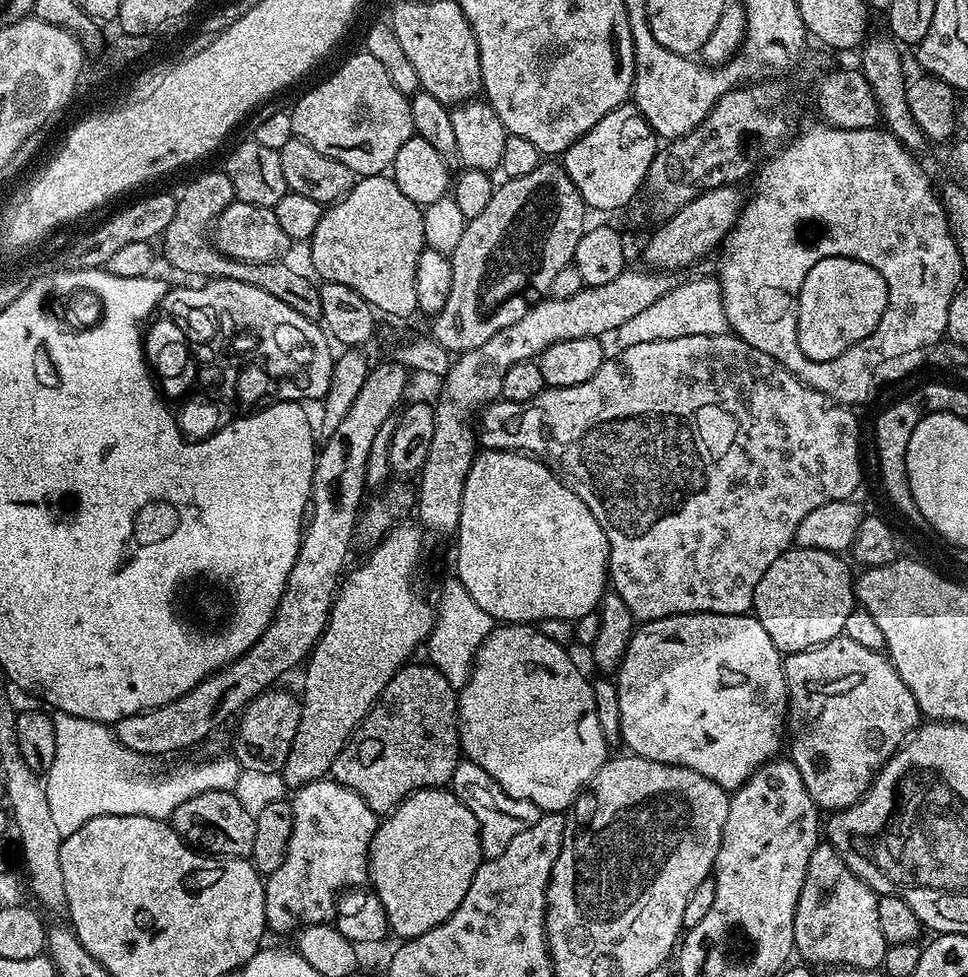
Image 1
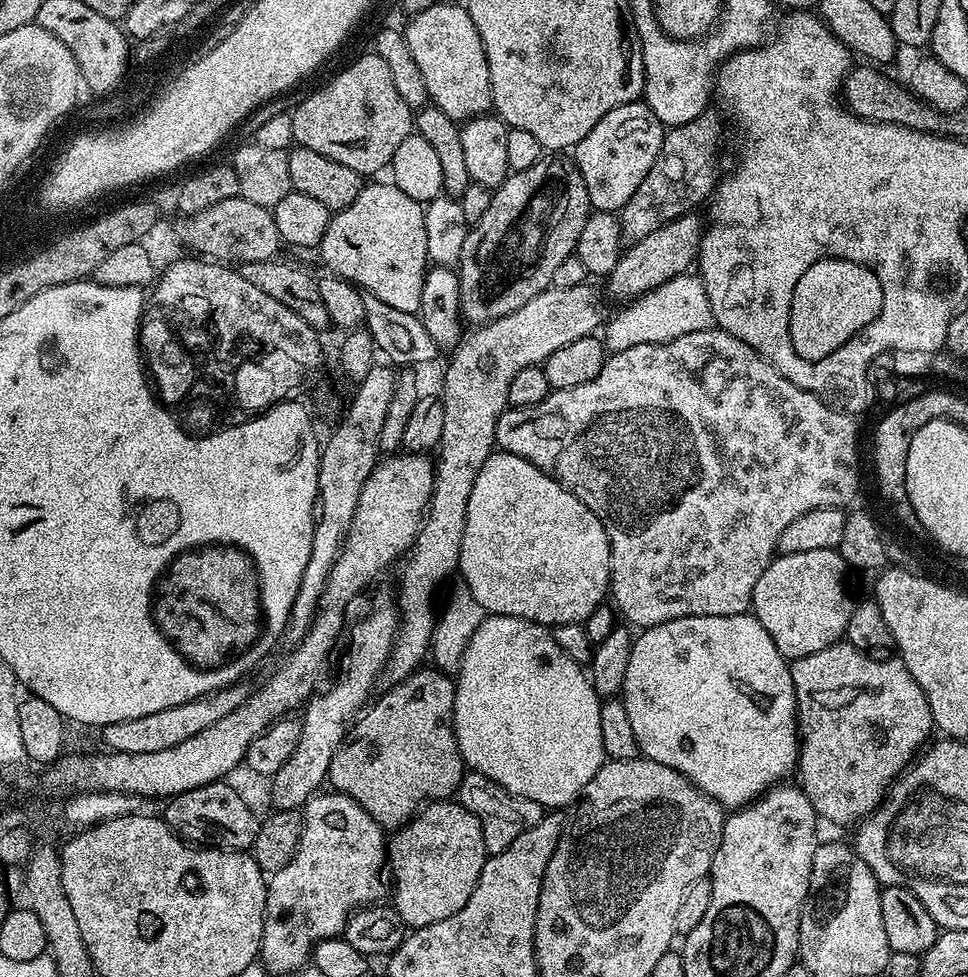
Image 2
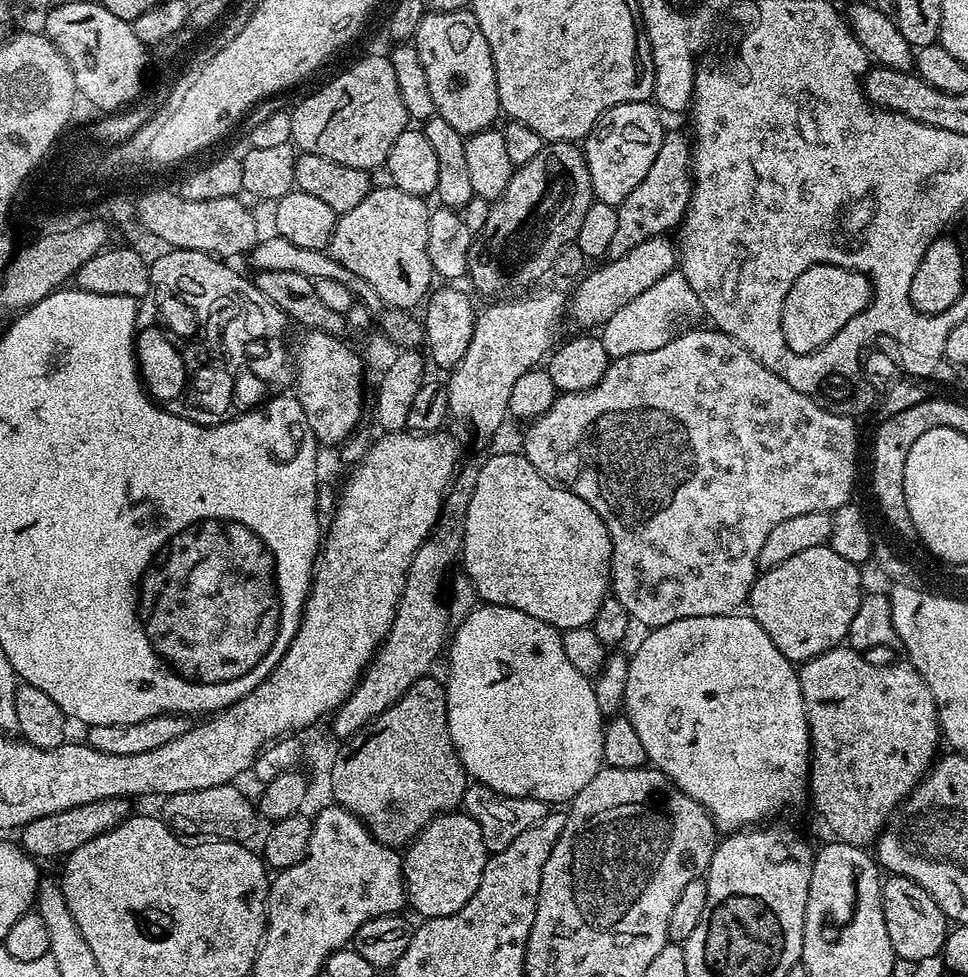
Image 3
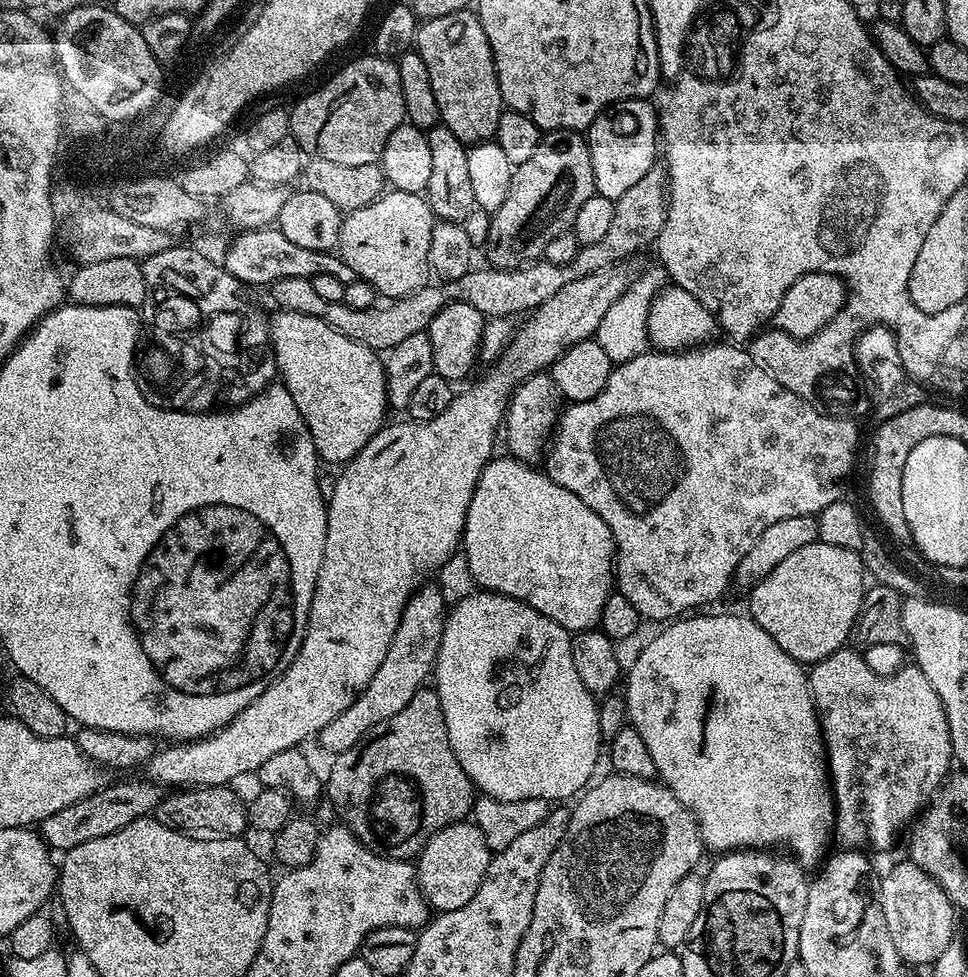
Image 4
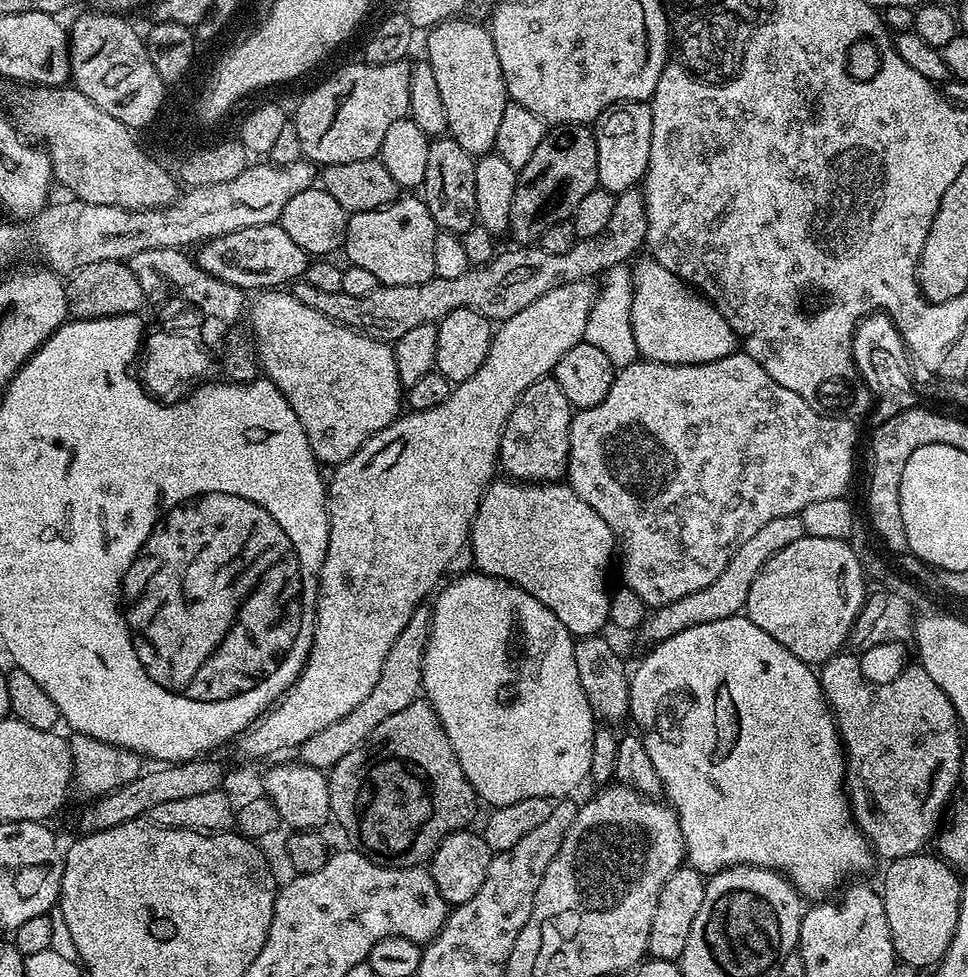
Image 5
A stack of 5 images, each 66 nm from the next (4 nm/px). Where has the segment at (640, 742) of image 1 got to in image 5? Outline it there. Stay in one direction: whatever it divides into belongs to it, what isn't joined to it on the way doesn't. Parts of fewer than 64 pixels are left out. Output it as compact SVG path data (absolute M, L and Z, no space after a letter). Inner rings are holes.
M744 614L722 618L718 622L702 622L698 626L690 626L659 641L653 648L656 649L637 666L636 672L634 668L631 673L628 711L630 720L636 723L635 731L650 754L650 762L654 762L654 770L658 770L658 778L662 778L663 795L676 811L687 863L702 874L721 872L724 868L733 868L739 864L769 868L785 876L801 897L808 899L809 896L809 901L812 902L831 897L845 883L843 880L847 876L866 871L872 860L874 861L874 853L868 839L856 824L852 806L848 802L846 753L840 742L840 732L836 728L836 717L832 714L828 699L824 697L820 677L813 665L802 662L802 658L794 658L794 654L790 654L790 650L786 650L782 642L774 642L774 638L766 634L766 630L754 626L754 622L750 622Z

